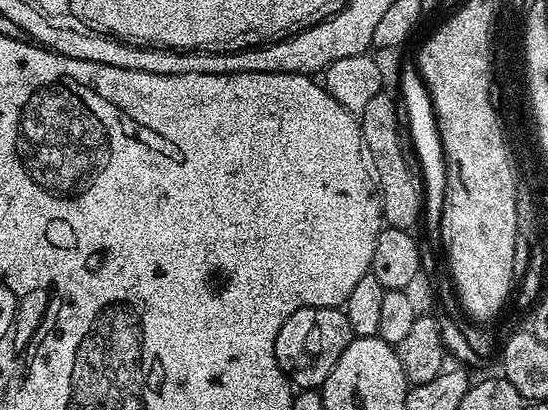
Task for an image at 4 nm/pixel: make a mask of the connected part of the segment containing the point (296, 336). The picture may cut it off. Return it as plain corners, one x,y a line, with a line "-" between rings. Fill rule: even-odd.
305,306
297,310
280,328
280,336
276,336
276,360
286,373
287,379
298,388
318,388
336,368
336,360
340,360
340,352
348,348
352,335
346,319
346,311
332,306

